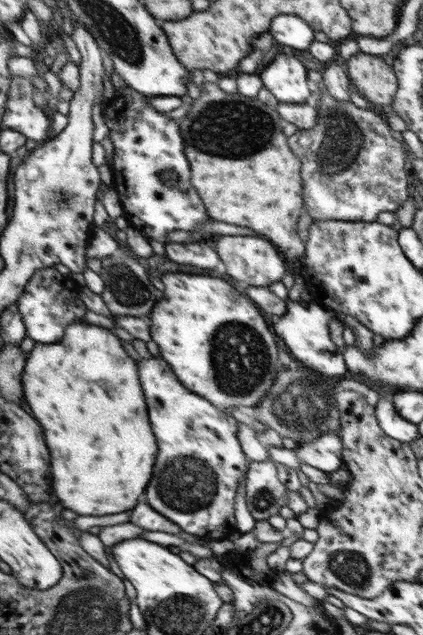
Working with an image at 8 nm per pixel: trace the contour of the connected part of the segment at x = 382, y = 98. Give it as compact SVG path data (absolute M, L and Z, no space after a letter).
M356 53L344 63L355 96L361 96L372 107L380 108L391 103L397 90L397 80L383 57Z

